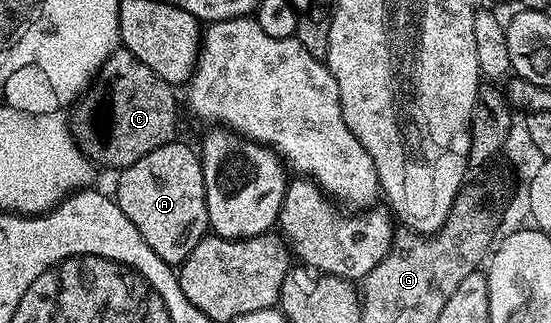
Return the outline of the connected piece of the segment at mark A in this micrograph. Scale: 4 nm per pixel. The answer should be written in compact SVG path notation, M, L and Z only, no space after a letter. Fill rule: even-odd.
M172 140L161 148L153 148L153 152L141 156L137 164L129 164L118 171L119 183L113 191L121 212L129 216L129 224L137 228L145 244L172 268L185 261L209 230L200 155L179 141Z

